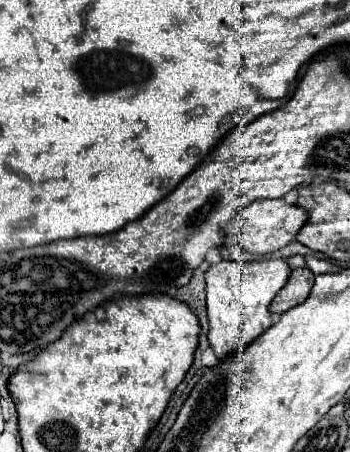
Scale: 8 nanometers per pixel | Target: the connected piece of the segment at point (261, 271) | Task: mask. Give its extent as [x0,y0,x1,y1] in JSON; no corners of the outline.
[205,259,289,359]

